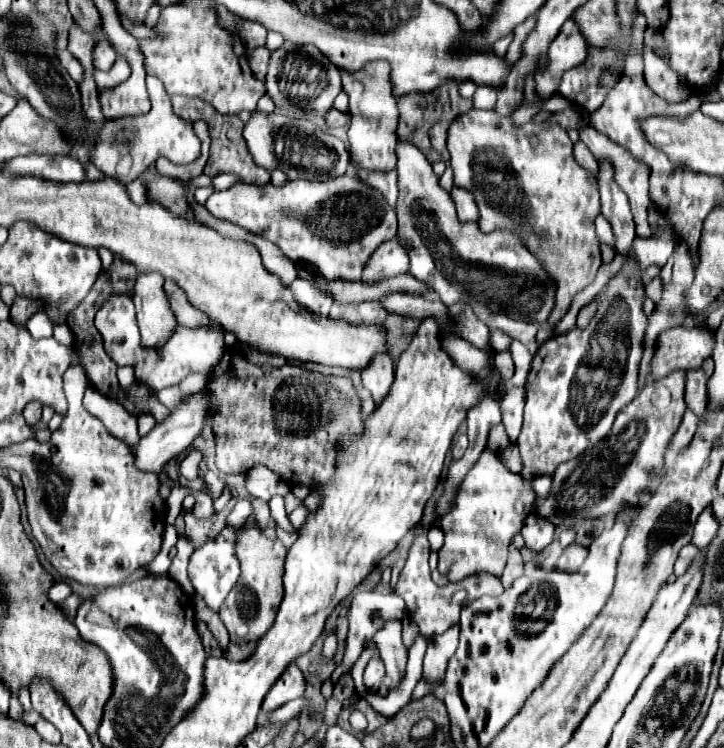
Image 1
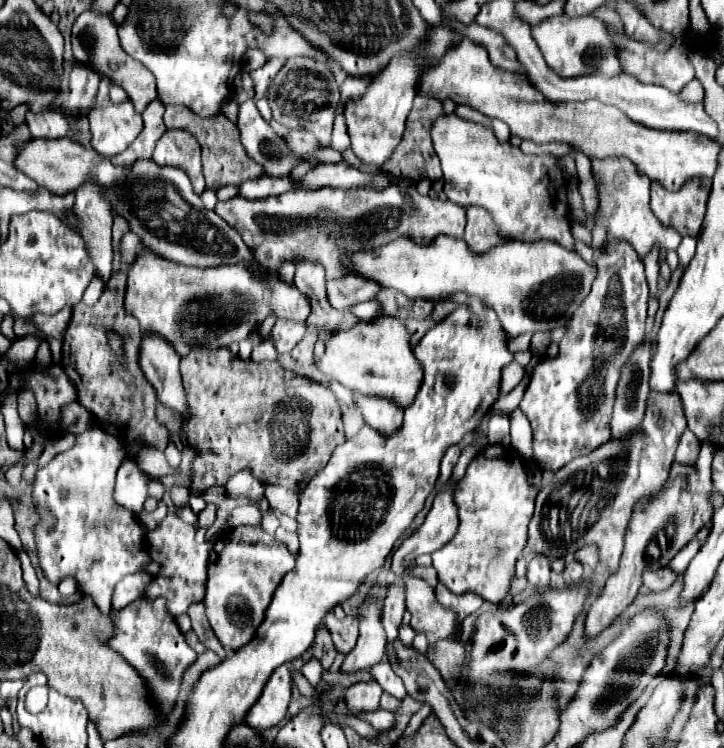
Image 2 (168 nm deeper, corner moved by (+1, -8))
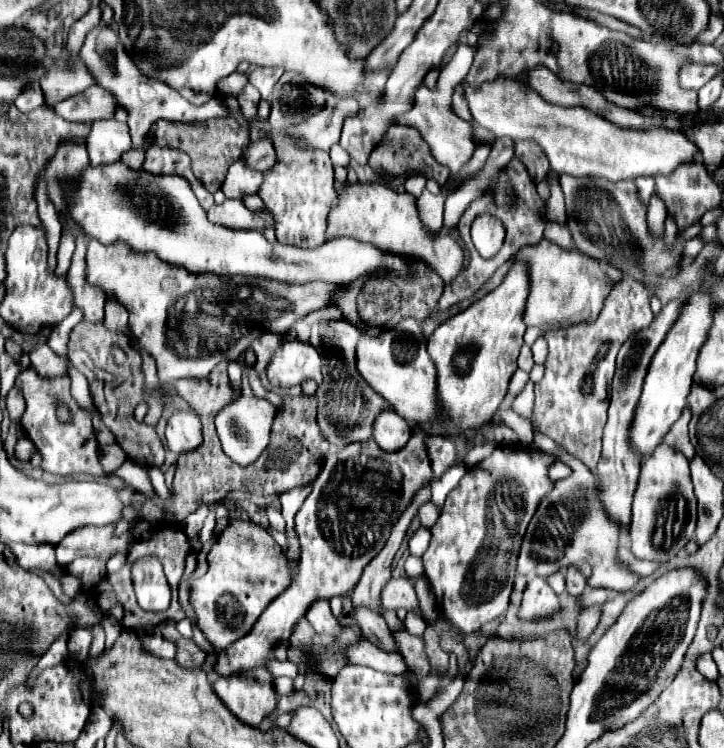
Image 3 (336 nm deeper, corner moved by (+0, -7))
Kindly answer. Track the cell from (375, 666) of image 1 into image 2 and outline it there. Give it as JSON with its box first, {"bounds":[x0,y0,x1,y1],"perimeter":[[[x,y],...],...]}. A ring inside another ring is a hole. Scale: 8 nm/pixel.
{"bounds":[344,681,382,717],"perimeter":[[[358,681],[344,691],[344,703],[348,713],[358,717],[360,713],[370,713],[380,709],[382,687],[376,681]]]}

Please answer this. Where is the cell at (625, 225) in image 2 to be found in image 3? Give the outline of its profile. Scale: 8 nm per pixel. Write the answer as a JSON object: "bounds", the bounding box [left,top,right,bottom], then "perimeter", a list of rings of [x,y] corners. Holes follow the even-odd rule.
{"bounds":[637,178,655,206],"perimeter":[[[639,178],[637,190],[639,190],[639,200],[643,202],[643,206],[647,206],[647,202],[651,200],[651,196],[655,192],[655,180],[653,178]]]}

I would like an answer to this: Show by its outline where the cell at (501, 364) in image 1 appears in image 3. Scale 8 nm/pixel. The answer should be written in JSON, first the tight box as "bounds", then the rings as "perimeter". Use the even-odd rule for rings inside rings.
{"bounds":[509,370,529,396],"perimeter":[[[517,370],[517,372],[511,376],[511,382],[509,382],[509,394],[511,394],[511,396],[517,396],[517,394],[525,388],[527,380],[529,380],[529,374],[523,372],[523,370]]]}

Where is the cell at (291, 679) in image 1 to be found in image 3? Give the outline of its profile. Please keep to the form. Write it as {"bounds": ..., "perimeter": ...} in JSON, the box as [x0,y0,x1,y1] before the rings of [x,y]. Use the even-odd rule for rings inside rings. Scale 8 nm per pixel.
{"bounds":[213,666,277,726],"perimeter":[[[257,666],[247,674],[217,678],[213,688],[227,708],[249,726],[259,726],[265,716],[277,710],[277,690],[265,666]]]}

